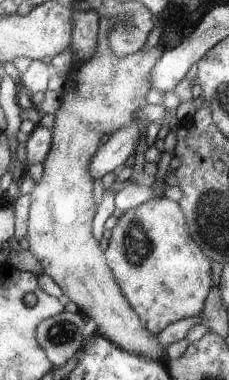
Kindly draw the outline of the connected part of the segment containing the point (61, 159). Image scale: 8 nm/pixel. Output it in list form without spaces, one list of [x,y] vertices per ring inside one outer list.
[[[101,16],[96,50],[92,58],[87,61],[74,62],[67,72],[61,92],[61,105],[55,112],[51,148],[43,162],[43,177],[30,192],[31,205],[27,221],[29,250],[40,261],[44,273],[48,274],[60,286],[64,296],[76,304],[81,314],[90,318],[94,331],[104,335],[113,344],[115,342],[128,352],[139,353],[164,363],[167,359],[165,346],[162,346],[158,335],[147,329],[139,317],[139,313],[132,308],[130,301],[124,296],[114,273],[111,271],[105,250],[102,250],[100,243],[92,234],[92,223],[97,213],[97,206],[92,193],[94,180],[90,174],[91,160],[100,148],[102,136],[111,137],[122,127],[128,126],[135,119],[138,120],[136,112],[148,104],[146,95],[153,88],[151,83],[153,66],[166,51],[159,43],[149,49],[142,48],[131,55],[119,57],[110,48],[107,39],[107,32],[111,28],[111,20],[107,16]]]

